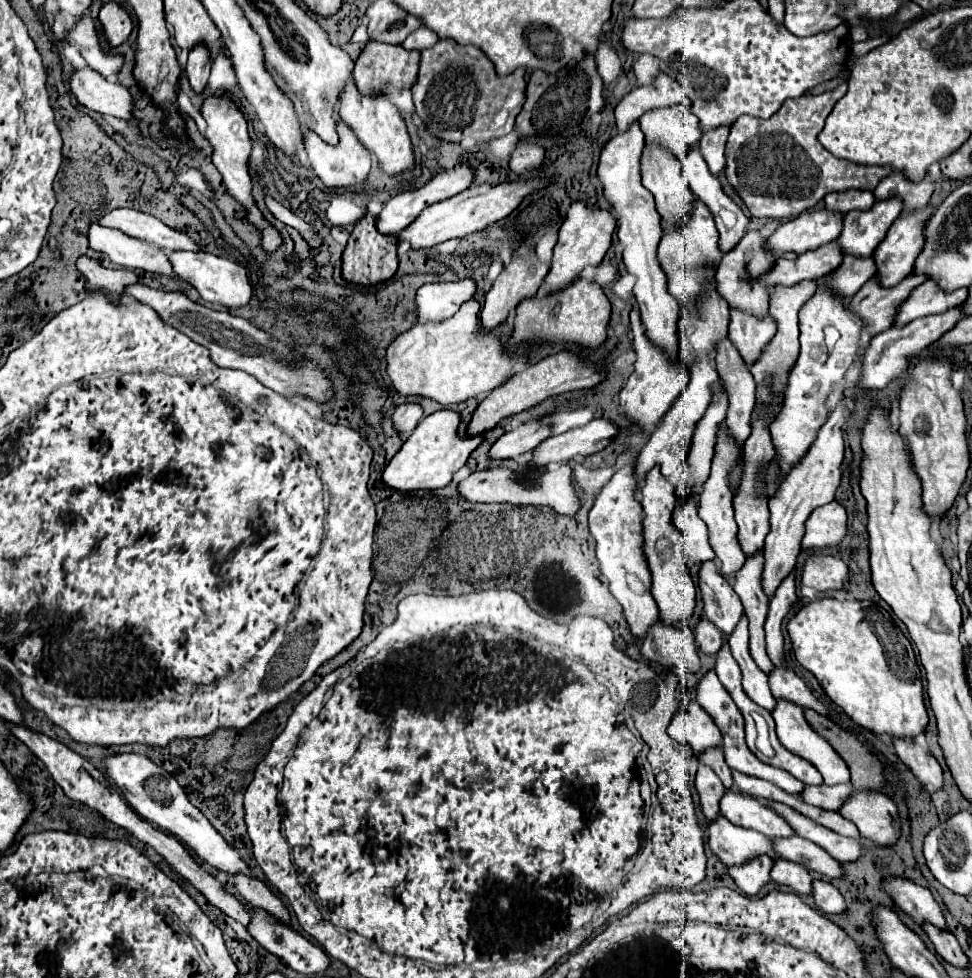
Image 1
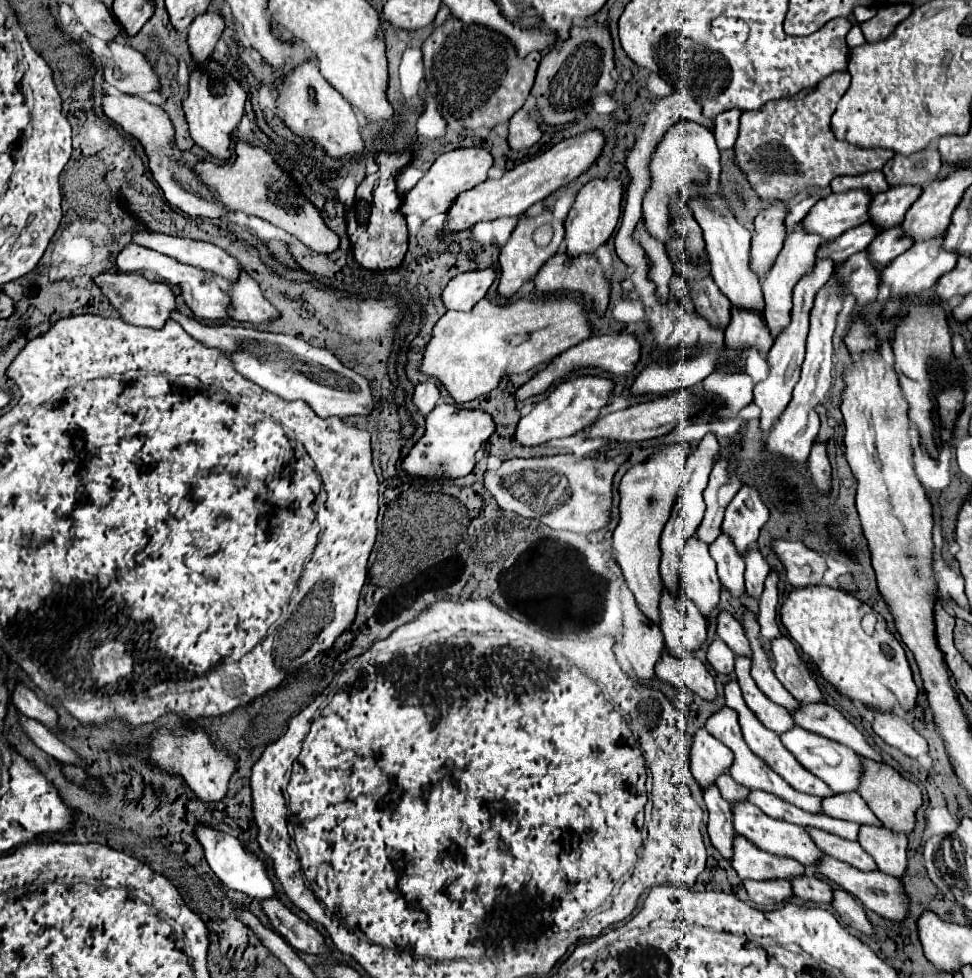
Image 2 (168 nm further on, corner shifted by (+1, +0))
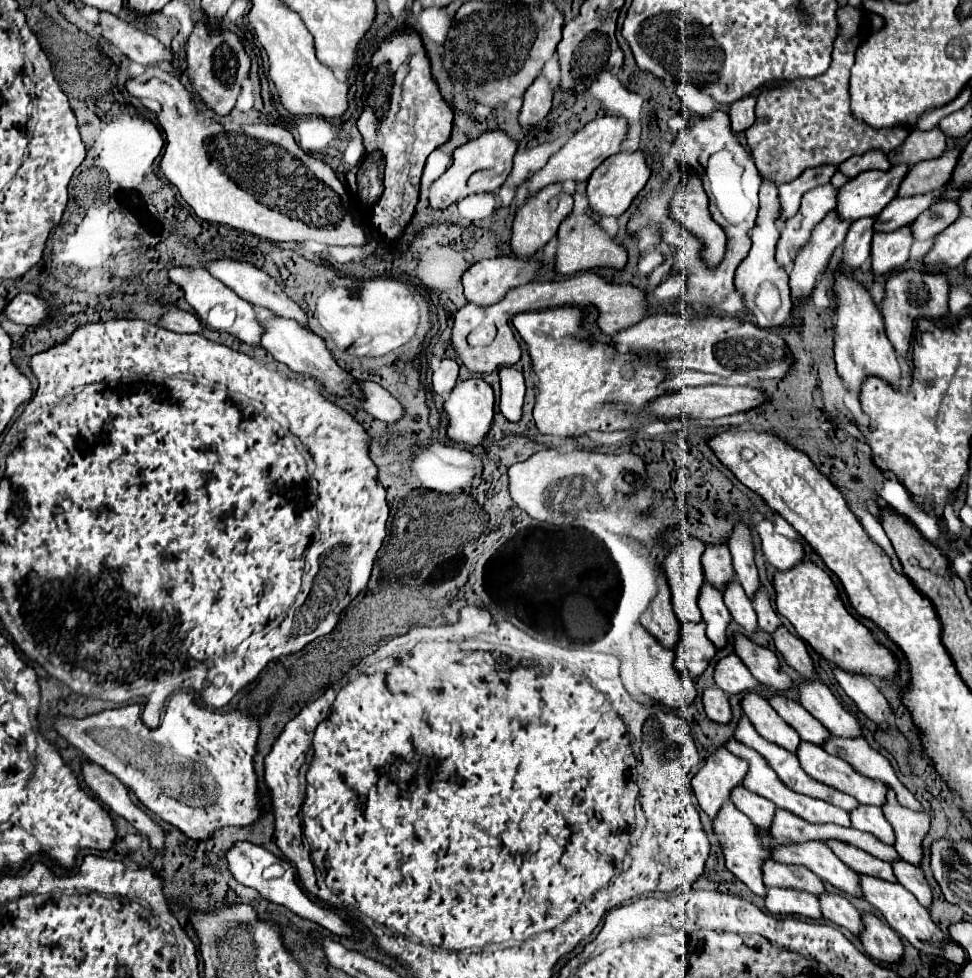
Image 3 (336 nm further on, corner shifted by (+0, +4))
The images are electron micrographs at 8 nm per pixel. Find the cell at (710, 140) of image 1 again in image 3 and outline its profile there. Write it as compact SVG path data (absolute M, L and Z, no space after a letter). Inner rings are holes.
M754 95L732 103L732 107L730 107L730 121L732 121L732 129L736 133L746 131L756 121L754 107L756 107L756 97Z

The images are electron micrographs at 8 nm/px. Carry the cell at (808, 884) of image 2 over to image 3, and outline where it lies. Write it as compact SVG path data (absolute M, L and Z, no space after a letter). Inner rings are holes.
M826 893L820 897L820 907L822 907L822 915L826 919L848 929L852 935L860 937L860 933L864 931L864 923L862 923L860 913L852 907L852 903L844 895Z

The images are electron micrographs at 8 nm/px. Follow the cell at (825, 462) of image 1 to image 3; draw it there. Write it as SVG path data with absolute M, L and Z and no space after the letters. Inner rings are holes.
M780 627L774 635L772 635L774 643L776 643L776 649L784 655L786 663L804 679L818 679L816 671L814 671L814 665L812 665L812 659L806 651L806 645L800 637L792 635L786 627Z

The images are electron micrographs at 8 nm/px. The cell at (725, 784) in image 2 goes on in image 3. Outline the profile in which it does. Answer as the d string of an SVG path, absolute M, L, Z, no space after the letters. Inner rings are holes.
M736 787L736 789L732 791L732 803L734 803L744 815L748 815L750 821L752 821L756 827L770 829L776 807L774 807L768 799L756 795L756 793L752 793L752 791L744 789L744 787Z

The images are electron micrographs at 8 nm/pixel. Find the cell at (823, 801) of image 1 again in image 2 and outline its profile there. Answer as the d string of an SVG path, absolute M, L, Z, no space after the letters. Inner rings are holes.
M837 793L827 799L823 799L823 813L837 817L837 819L847 819L855 823L873 823L881 825L879 819L871 813L867 803L861 799L859 793Z

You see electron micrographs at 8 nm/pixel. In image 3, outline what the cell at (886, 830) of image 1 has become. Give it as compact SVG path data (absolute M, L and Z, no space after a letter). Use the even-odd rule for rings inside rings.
M898 859L892 863L894 867L894 875L898 877L898 883L904 885L922 907L930 909L932 907L932 889L928 885L928 881L924 879L924 873L918 867L912 867L910 863Z

